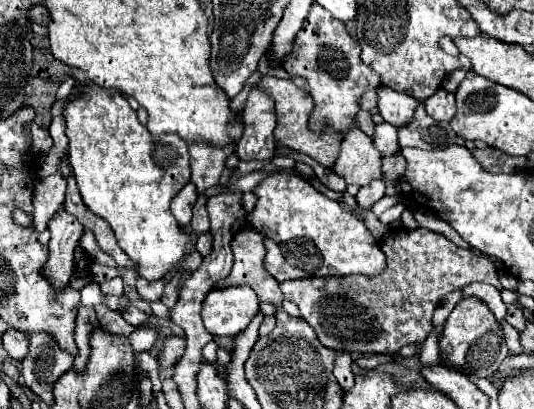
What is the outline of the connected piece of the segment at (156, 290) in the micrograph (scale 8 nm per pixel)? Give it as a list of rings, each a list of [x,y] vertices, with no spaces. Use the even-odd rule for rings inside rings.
[[[137,278],[137,292],[147,302],[159,300],[163,294],[163,286],[165,282],[145,282],[145,278]]]

